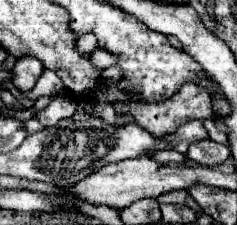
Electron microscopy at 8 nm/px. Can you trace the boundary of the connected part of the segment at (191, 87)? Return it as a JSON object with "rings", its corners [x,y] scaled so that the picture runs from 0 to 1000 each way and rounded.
{"rings":[[[793,364],[776,373],[726,436],[667,462],[582,462],[582,453],[506,453],[481,462],[489,507],[540,507],[565,524],[565,542],[591,569],[616,569],[650,613],[692,613],[700,596],[734,596],[776,542],[802,533],[869,533],[895,524],[895,462],[878,436],[878,409],[861,409],[861,391]]]}

